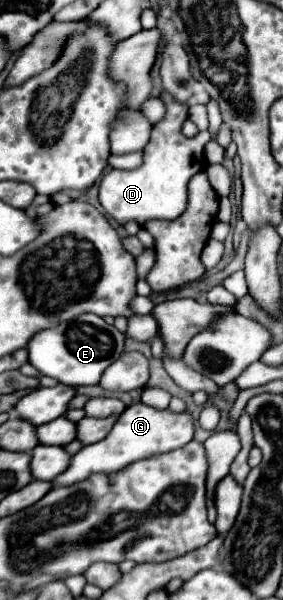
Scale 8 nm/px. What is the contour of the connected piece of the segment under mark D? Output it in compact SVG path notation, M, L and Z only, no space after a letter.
M161 94L167 106L167 114L161 122L153 126L151 140L145 146L143 164L135 170L111 170L103 176L99 184L99 202L105 212L117 220L121 226L127 222L137 222L143 226L147 220L175 220L187 208L187 184L189 180L205 170L203 146L207 140L185 138L181 132L187 120L187 106L177 104L171 96Z

